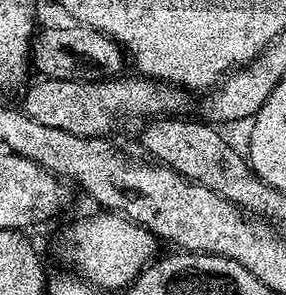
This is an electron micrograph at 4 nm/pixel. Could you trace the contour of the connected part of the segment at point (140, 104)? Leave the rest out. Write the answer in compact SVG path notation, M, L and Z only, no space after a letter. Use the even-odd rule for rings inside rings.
M131 73L128 79L123 78L112 77L98 83L40 78L39 83L32 82L22 92L21 110L33 121L41 125L53 125L53 129L61 129L65 133L107 137L112 134L111 126L118 119L147 121L152 117L171 117L183 113L187 107L189 95L184 88L165 83L161 79L140 77L135 73Z

